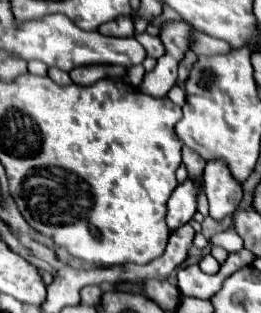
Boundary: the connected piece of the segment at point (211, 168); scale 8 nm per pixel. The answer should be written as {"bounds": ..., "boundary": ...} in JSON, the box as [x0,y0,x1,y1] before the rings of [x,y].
{"bounds":[203,158,243,220],"boundary":[[[221,158],[207,162],[203,172],[205,194],[209,198],[209,216],[221,220],[231,216],[243,198],[241,182],[231,178],[231,170],[227,170],[227,162]]]}

